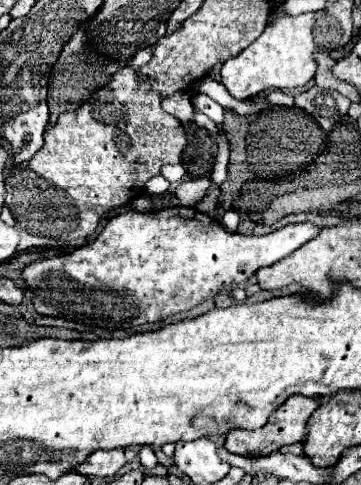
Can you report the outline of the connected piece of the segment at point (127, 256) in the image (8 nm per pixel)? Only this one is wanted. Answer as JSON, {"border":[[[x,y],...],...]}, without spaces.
{"border":[[[168,207],[160,211],[136,213],[128,211],[112,217],[104,231],[84,247],[74,249],[66,255],[56,255],[50,259],[38,259],[22,269],[22,279],[26,289],[30,291],[30,301],[40,315],[62,317],[68,321],[76,321],[88,327],[102,327],[108,331],[134,331],[148,323],[164,321],[182,311],[190,311],[202,301],[208,301],[220,293],[232,289],[232,285],[240,285],[248,281],[260,267],[272,265],[298,247],[302,247],[308,239],[314,239],[320,233],[320,227],[312,223],[288,225],[274,233],[262,237],[248,237],[240,233],[226,231],[216,219],[200,213],[190,207]]]}

